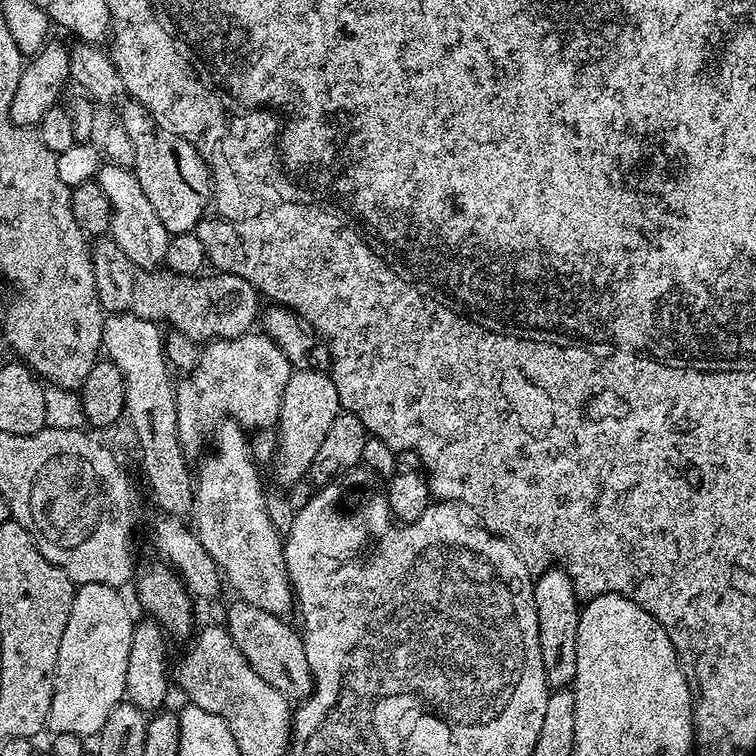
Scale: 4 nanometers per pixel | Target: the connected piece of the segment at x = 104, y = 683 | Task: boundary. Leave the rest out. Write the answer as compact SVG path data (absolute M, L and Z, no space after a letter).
M82 584L70 610L70 622L66 622L66 634L62 634L62 646L58 646L58 666L54 682L54 698L50 702L47 727L53 733L65 732L85 738L95 737L106 726L106 718L121 704L126 696L126 662L130 662L130 638L134 615L117 589L105 584Z

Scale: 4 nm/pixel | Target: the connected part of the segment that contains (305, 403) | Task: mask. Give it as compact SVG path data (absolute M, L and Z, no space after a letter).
M293 371L290 382L286 382L286 394L282 398L276 458L270 468L278 483L296 484L311 473L314 454L318 454L334 418L341 412L338 390L334 390L334 382L328 372Z

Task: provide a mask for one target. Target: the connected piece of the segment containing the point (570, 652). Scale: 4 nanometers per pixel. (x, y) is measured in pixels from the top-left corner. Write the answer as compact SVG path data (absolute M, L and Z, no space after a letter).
M549 570L537 575L532 593L538 614L538 634L542 646L542 666L546 670L546 682L549 689L567 689L575 680L578 670L578 622L581 601L572 588L572 580L560 570Z

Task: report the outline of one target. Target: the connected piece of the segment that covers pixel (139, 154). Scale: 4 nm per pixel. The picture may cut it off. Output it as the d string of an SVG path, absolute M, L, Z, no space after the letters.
M128 102L125 106L122 126L126 134L130 134L130 142L134 142L132 168L146 198L150 198L150 206L154 206L154 211L158 213L162 226L166 226L172 236L195 232L212 202L212 176L198 150L190 146L186 138L158 127L156 119L135 102Z

